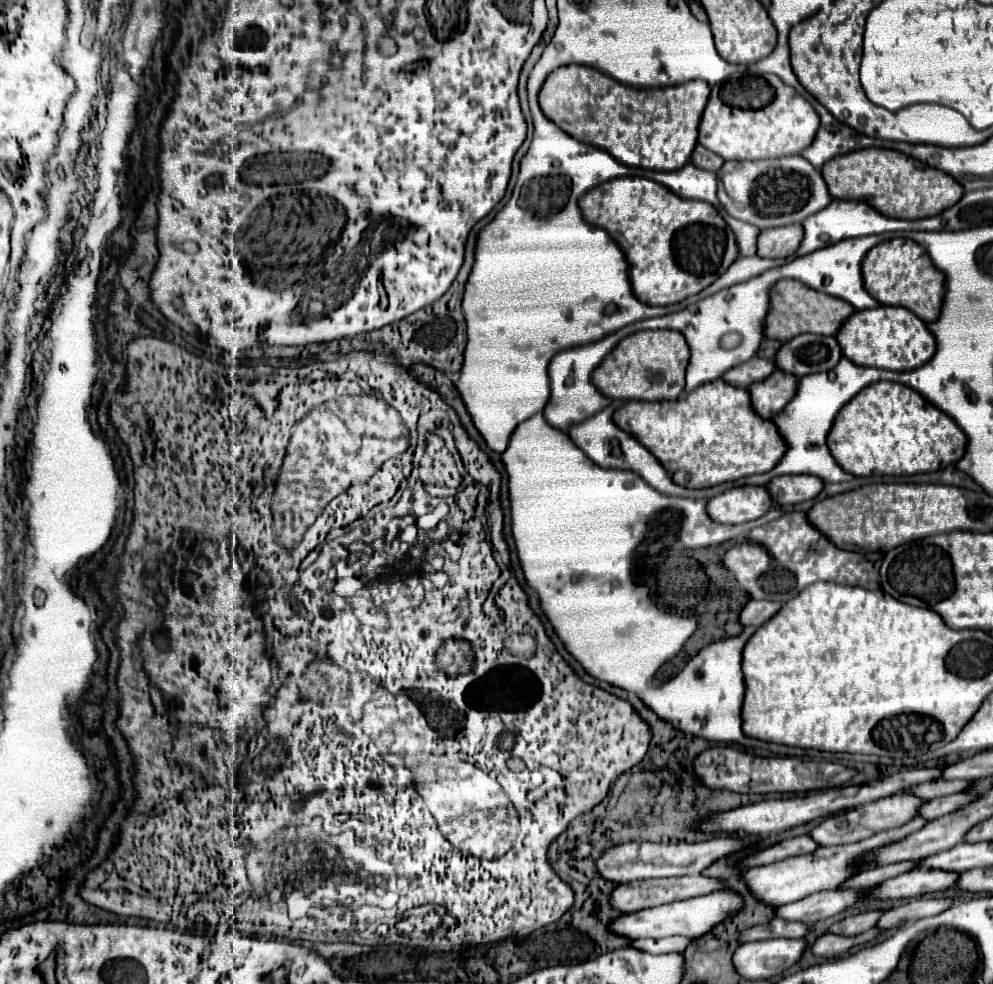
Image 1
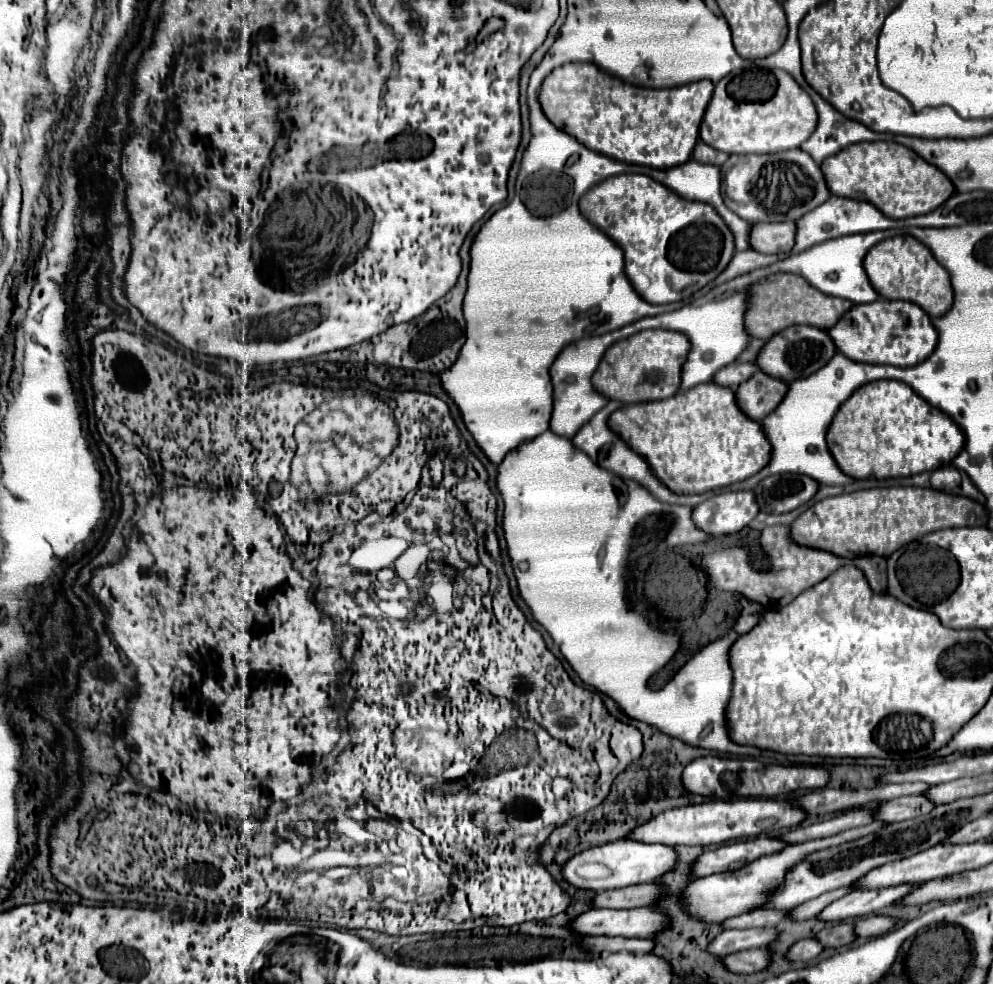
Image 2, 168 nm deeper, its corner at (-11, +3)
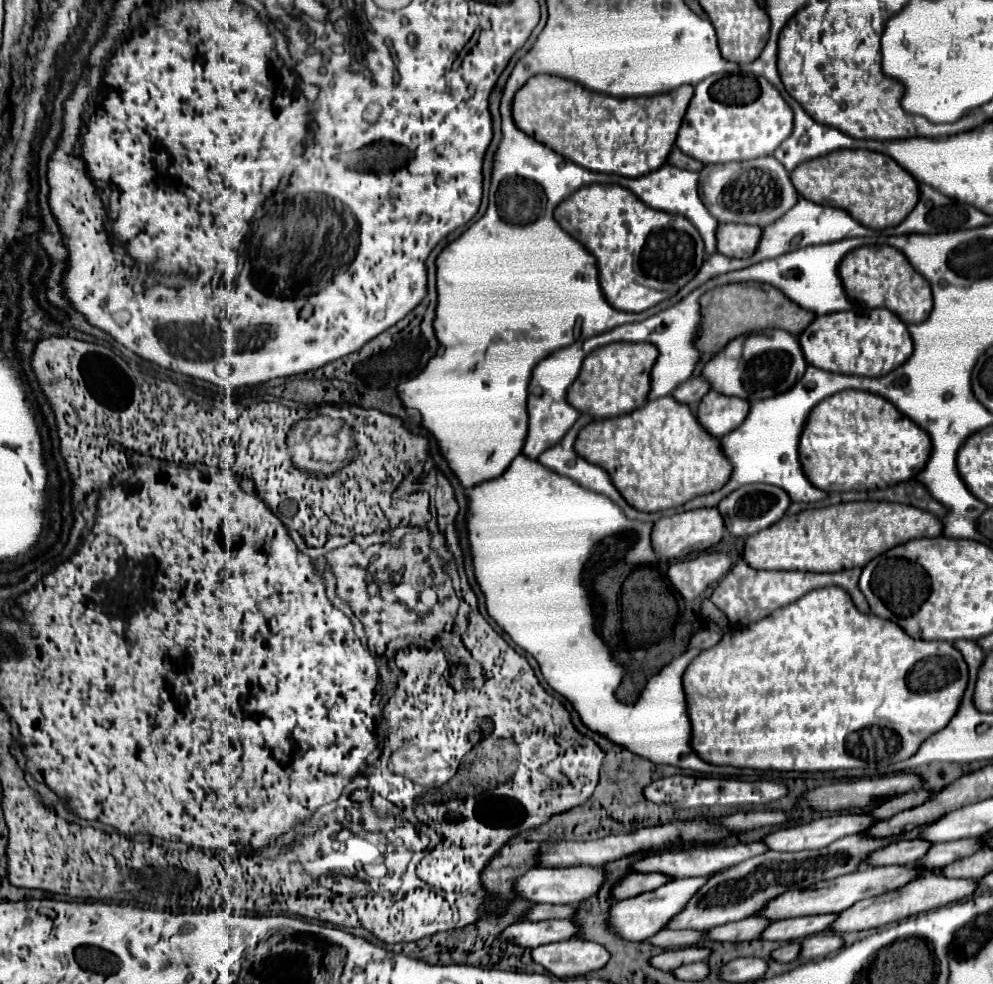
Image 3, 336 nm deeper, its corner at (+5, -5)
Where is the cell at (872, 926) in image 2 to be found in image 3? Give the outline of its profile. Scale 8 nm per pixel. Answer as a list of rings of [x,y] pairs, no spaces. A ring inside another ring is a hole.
[[[826,931],[826,933],[818,933],[818,935],[804,939],[800,957],[802,959],[820,959],[830,953],[836,953],[842,947],[844,947],[844,939],[838,933]]]

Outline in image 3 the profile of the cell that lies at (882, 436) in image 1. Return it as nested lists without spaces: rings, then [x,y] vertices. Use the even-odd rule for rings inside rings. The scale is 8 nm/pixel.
[[[840,391],[818,403],[800,437],[800,463],[812,485],[824,491],[858,491],[916,477],[928,463],[932,441],[890,401],[868,391]]]

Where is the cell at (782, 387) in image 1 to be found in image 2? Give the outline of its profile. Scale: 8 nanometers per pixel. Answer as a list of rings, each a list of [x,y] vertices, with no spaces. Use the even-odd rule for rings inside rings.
[[[756,371],[748,381],[738,385],[736,403],[750,419],[762,421],[778,407],[778,403],[786,395],[786,389],[788,387],[784,385],[784,381],[772,379],[762,371]]]

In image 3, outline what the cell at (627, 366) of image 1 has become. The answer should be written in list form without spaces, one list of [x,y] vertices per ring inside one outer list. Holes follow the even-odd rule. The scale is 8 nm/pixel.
[[[610,343],[592,351],[580,375],[568,389],[568,403],[592,417],[616,417],[630,413],[648,401],[650,373],[658,359],[658,349],[650,343]]]

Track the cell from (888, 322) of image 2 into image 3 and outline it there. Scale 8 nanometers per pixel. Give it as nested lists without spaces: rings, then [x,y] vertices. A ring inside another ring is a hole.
[[[856,307],[850,311],[818,315],[800,335],[800,347],[810,365],[846,375],[880,377],[902,365],[912,355],[910,333],[892,311]]]

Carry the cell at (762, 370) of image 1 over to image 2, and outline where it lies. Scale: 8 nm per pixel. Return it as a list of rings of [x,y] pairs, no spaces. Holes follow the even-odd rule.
[[[730,363],[730,365],[722,367],[718,373],[714,373],[712,383],[736,389],[742,381],[752,377],[754,371],[758,371],[758,367],[754,363]]]

